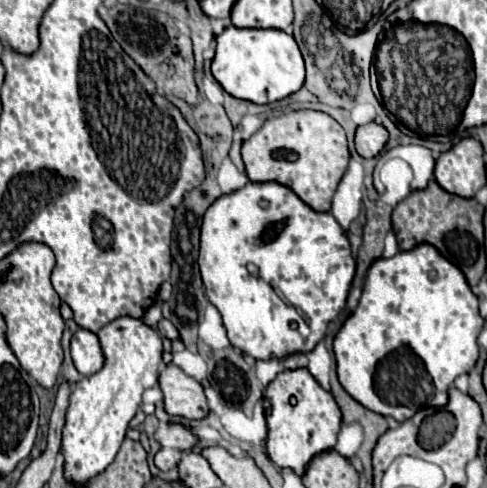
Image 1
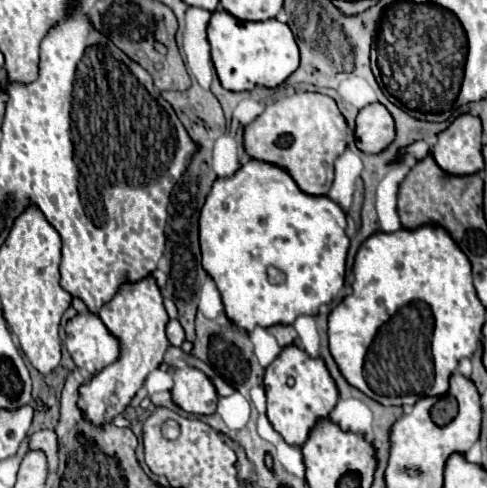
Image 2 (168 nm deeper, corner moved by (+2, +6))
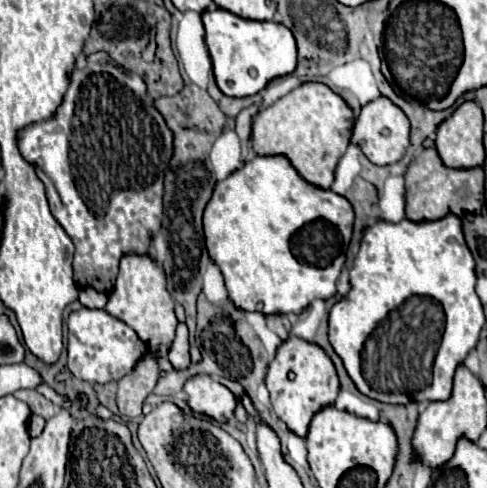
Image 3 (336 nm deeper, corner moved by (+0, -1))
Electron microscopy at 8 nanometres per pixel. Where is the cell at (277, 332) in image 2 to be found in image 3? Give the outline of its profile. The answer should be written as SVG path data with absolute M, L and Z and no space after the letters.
M270 314L270 316L268 316L268 326L270 326L282 340L286 340L288 334L290 334L290 320L288 320L288 316L284 316L284 314Z

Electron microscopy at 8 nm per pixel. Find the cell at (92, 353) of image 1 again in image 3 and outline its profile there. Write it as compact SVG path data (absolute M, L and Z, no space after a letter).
M80 308L68 316L68 368L70 372L86 382L116 382L130 374L138 360L146 356L148 348L138 334L114 318L106 310Z

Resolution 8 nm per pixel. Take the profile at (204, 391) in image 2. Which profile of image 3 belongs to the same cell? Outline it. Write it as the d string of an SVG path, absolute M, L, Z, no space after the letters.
M200 374L190 378L184 384L184 390L188 394L188 404L194 412L206 414L216 422L228 422L230 418L234 418L236 410L234 394L220 382L212 380L210 376Z

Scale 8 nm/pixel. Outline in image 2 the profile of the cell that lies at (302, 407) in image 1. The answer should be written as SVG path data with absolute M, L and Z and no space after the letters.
M290 345L266 367L264 389L268 397L268 419L288 445L302 447L320 419L328 419L338 403L338 389L322 359L310 359L302 349Z

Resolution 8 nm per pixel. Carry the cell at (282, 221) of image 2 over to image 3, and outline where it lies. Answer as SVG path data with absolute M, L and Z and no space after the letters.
M256 156L248 162L244 162L242 168L234 170L228 178L220 180L216 186L214 186L214 194L204 210L204 236L206 236L206 248L208 248L208 254L210 258L220 266L222 270L222 276L226 280L226 290L232 298L232 302L244 310L244 312L252 312L256 310L256 306L262 308L262 312L266 314L288 314L288 312L296 312L300 314L312 300L316 298L330 298L336 294L336 280L340 276L340 270L344 266L344 260L346 260L346 248L350 244L350 238L352 238L352 222L354 222L354 210L352 210L352 204L332 192L332 190L324 190L324 188L318 188L310 182L306 182L298 170L290 164L290 160L286 156Z

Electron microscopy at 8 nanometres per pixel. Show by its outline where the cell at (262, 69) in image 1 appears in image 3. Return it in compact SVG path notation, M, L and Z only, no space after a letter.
M222 8L202 12L202 22L206 28L206 46L210 50L216 84L226 96L244 98L258 94L272 78L294 72L296 42L284 24L246 20Z

